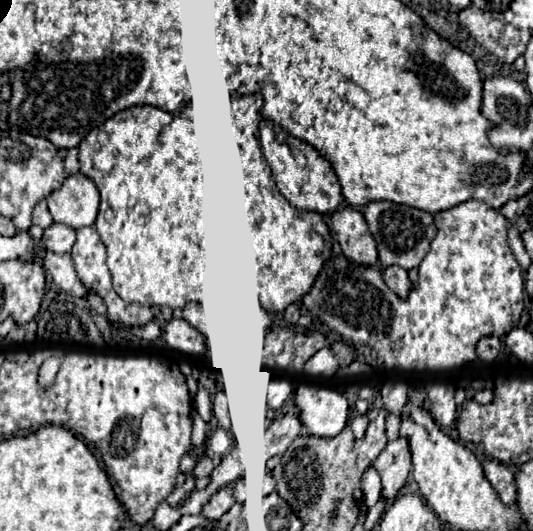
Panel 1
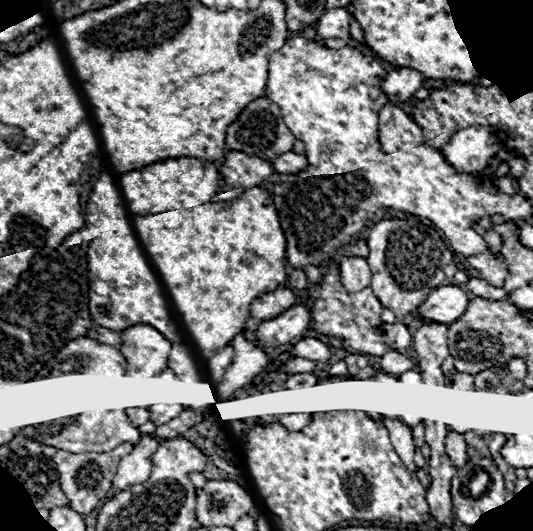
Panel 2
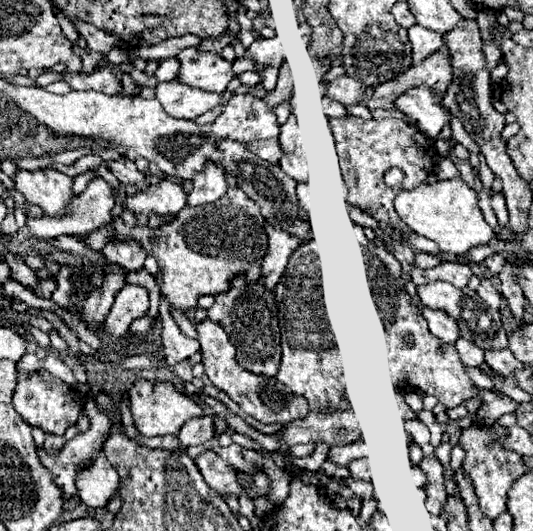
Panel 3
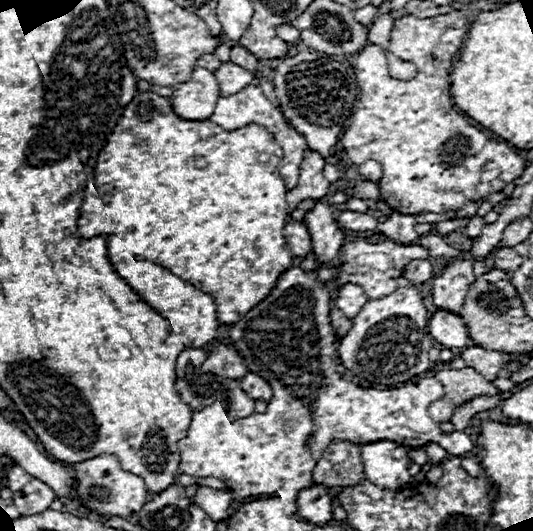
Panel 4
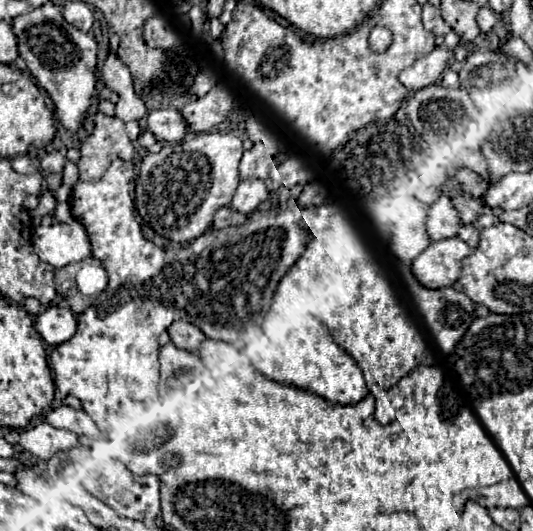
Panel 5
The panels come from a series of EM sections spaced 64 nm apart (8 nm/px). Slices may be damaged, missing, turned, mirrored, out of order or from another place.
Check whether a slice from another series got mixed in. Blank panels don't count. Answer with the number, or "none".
3

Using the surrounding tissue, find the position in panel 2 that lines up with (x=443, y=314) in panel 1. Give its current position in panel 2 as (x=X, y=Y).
(x=345, y=143)

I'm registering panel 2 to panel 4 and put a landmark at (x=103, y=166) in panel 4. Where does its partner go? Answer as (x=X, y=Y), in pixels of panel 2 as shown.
(x=96, y=246)

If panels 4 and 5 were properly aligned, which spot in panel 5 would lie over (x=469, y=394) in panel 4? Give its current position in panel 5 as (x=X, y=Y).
(x=100, y=134)

